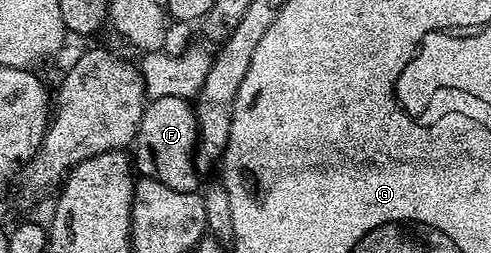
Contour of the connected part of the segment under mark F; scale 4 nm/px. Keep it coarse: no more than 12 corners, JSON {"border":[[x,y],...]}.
{"border":[[162,96],[144,107],[134,166],[174,192],[201,188],[196,111]]}

